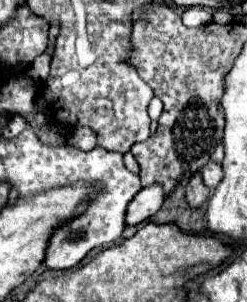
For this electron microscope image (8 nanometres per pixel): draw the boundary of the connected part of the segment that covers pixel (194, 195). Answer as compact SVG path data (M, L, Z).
M195 173L195 175L191 177L191 181L187 183L185 195L187 195L187 203L189 203L191 207L201 207L201 205L207 201L207 197L211 195L211 189L205 187L201 175Z

